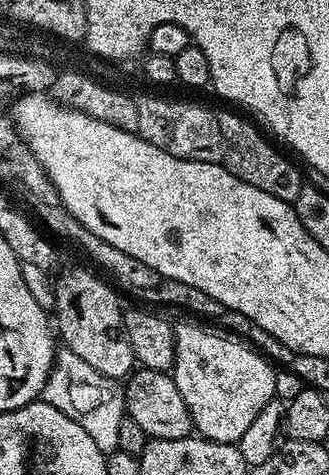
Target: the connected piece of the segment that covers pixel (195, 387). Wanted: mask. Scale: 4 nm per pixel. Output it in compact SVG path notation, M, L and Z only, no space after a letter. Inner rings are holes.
M189 321L193 323L177 323L173 333L173 348L175 349L175 361L171 368L171 374L175 381L175 389L179 389L179 394L183 396L183 405L187 405L187 413L191 413L191 421L193 422L193 430L202 439L210 439L211 441L219 441L220 443L238 443L243 437L243 432L251 426L251 421L255 421L255 417L259 417L259 413L263 413L263 405L267 405L275 398L275 377L277 371L274 364L261 353L261 351L254 349L252 346L246 345L244 347L236 338L227 337L224 339L221 335L216 335L213 331L208 331L205 327L200 327L200 322Z

